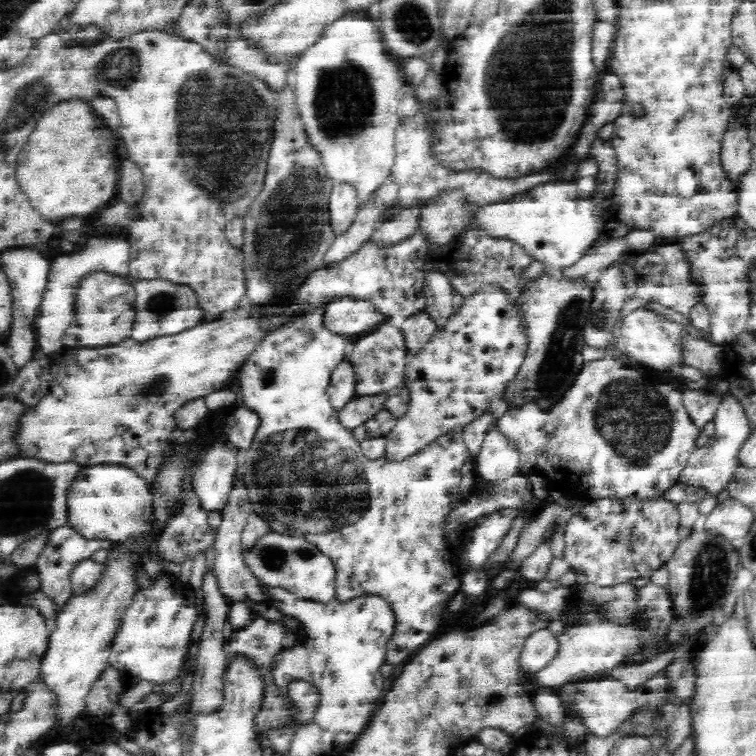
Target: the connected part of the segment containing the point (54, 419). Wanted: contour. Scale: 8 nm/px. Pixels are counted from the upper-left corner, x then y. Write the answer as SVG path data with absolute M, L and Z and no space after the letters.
M241 306L238 310L228 311L220 315L216 320L202 323L199 322L196 326L188 328L188 330L176 333L172 336L156 336L150 340L146 340L142 343L136 342L131 338L126 340L120 340L118 344L104 345L98 348L74 348L70 349L65 347L62 350L64 352L58 352L54 356L40 356L40 353L32 359L32 362L28 365L28 368L24 368L24 372L20 372L16 376L16 392L14 392L14 398L18 404L22 404L22 414L18 416L18 430L14 434L14 444L16 444L16 450L18 450L18 456L20 458L36 458L36 460L42 460L42 462L48 462L48 464L58 464L58 462L64 462L64 460L76 460L84 466L98 466L98 464L116 464L122 468L128 468L136 473L140 474L140 477L148 484L152 494L160 492L160 484L163 483L164 472L168 472L168 468L175 468L177 470L177 489L176 494L172 496L164 496L166 501L169 502L169 518L163 525L163 531L159 540L159 547L157 552L159 556L165 561L172 561L180 563L181 557L186 552L191 552L192 555L204 551L215 540L213 529L208 524L208 512L200 507L200 501L198 496L195 496L191 490L192 472L195 464L195 460L192 458L191 441L184 435L184 431L174 425L173 419L170 420L170 416L176 414L176 410L181 406L184 406L189 400L195 398L204 398L212 392L218 392L219 389L224 388L224 382L237 372L243 362L247 360L248 355L254 352L254 349L260 342L260 317L256 315L256 311L249 310L249 308Z

